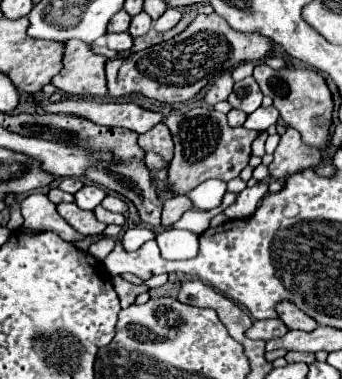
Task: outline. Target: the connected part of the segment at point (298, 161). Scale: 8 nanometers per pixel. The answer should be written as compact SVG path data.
M286 129L286 133L280 137L280 143L274 151L274 161L270 163L270 175L274 179L286 179L298 171L312 169L320 163L320 151L310 149L302 143L300 133L294 129Z

